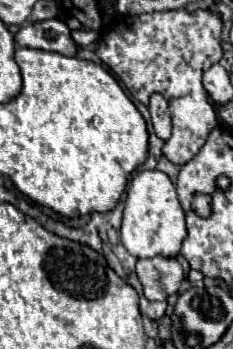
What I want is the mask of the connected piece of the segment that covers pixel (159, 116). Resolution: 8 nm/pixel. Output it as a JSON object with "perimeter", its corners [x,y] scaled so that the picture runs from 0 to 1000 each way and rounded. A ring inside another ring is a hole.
{"perimeter":[[[674,266],[648,272],[639,324],[648,324],[648,347],[657,347],[674,393],[717,404],[734,393],[734,335],[725,335],[725,312],[717,312],[717,284]]]}

